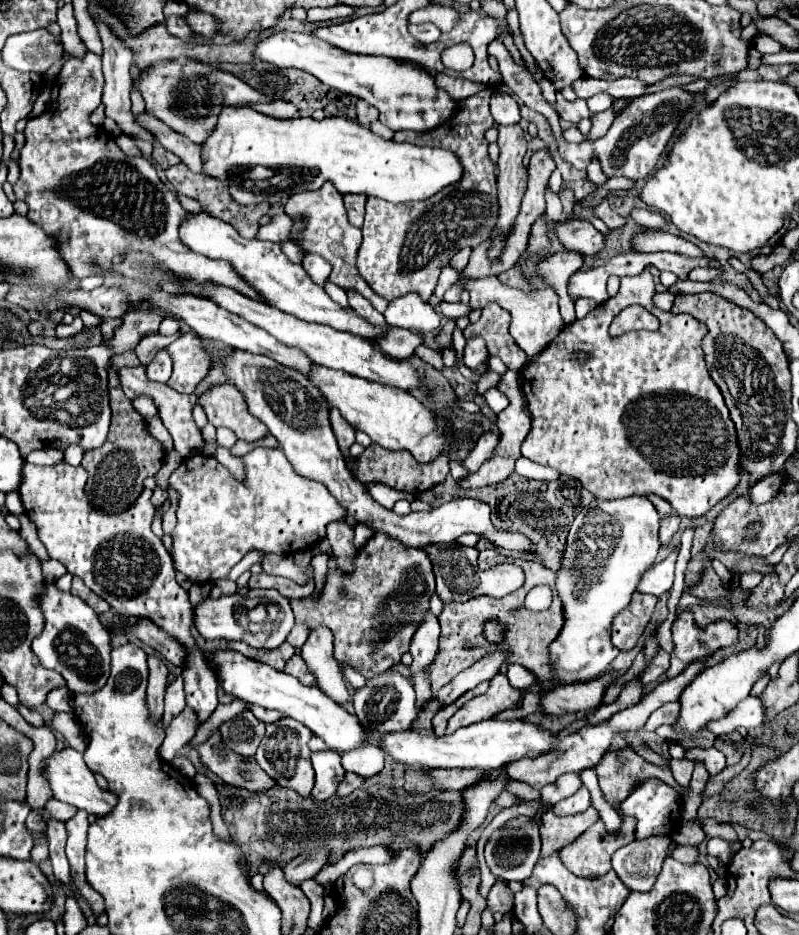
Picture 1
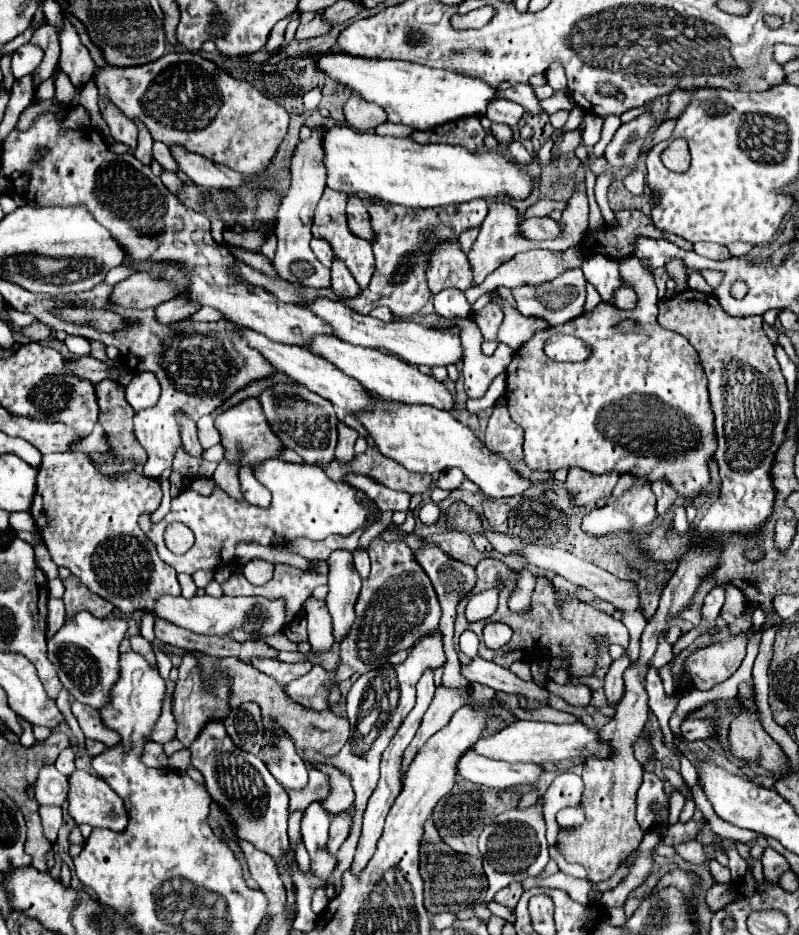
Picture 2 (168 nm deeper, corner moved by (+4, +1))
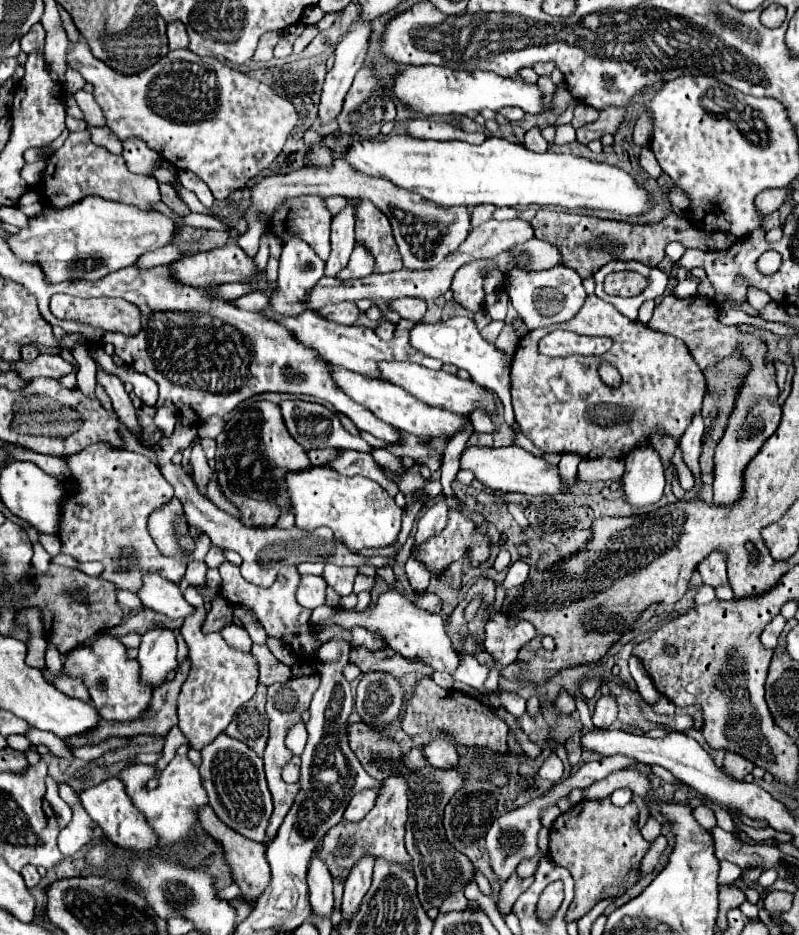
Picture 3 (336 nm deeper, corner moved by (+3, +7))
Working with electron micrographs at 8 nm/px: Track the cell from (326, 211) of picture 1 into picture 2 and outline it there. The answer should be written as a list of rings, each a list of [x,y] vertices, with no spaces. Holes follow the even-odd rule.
[[[325,189],[323,197],[315,209],[315,219],[313,219],[313,237],[321,237],[325,239],[335,257],[341,259],[347,269],[351,271],[351,275],[355,277],[355,281],[359,283],[361,289],[365,289],[371,280],[371,275],[375,271],[375,261],[373,261],[373,252],[371,243],[365,239],[357,239],[357,235],[353,235],[347,227],[347,215],[345,215],[345,203],[347,203],[347,195],[333,191],[333,189]]]

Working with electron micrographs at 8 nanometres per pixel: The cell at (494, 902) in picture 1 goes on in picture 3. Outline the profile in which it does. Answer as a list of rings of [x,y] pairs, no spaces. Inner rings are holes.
[[[538,851],[538,857],[534,857],[534,859],[530,859],[530,861],[522,861],[520,865],[518,865],[518,875],[520,877],[530,877],[530,875],[534,875],[536,873],[536,869],[538,869],[538,863],[540,863],[540,859],[544,857],[546,853],[544,851]]]

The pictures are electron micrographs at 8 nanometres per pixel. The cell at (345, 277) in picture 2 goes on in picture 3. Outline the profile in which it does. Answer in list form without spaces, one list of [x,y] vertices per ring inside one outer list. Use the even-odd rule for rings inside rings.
[[[350,199],[346,209],[334,215],[332,219],[332,253],[330,259],[326,261],[324,275],[334,277],[338,271],[342,271],[348,263],[348,257],[356,245],[354,241],[354,219],[356,219],[356,209],[354,205],[360,199]]]

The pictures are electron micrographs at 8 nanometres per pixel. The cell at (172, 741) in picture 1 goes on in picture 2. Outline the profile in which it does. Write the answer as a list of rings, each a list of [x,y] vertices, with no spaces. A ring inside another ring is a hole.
[[[171,680],[166,681],[166,692],[162,703],[161,717],[151,733],[151,741],[157,741],[161,745],[169,743],[175,739],[175,729],[177,729],[177,721],[172,713],[172,694],[175,687],[175,682]]]

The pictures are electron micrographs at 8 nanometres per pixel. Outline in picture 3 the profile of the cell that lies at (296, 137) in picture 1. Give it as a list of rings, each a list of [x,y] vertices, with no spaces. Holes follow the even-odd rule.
[[[392,135],[386,137],[384,141],[368,139],[354,143],[346,151],[346,161],[360,173],[388,179],[394,185],[420,193],[424,199],[430,199],[440,205],[474,207],[482,203],[492,203],[496,207],[520,205],[520,209],[526,209],[530,205],[538,205],[538,207],[556,205],[562,209],[606,209],[606,211],[616,211],[624,217],[644,215],[654,207],[654,201],[646,191],[646,187],[640,185],[624,169],[576,155],[560,155],[550,151],[540,155],[524,149],[518,143],[510,143],[506,139],[496,139],[496,137],[488,137],[482,145],[470,145],[464,141],[430,141],[430,139],[416,139],[410,135]]]

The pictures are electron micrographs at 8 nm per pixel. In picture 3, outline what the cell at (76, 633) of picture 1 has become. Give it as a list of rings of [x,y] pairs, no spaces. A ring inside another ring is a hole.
[[[106,631],[98,633],[98,639],[90,647],[78,647],[72,653],[68,653],[64,657],[64,669],[74,677],[84,679],[90,691],[92,705],[98,709],[102,719],[130,723],[130,721],[142,719],[150,707],[152,687],[142,683],[138,661],[130,659],[120,639],[108,635]]]

